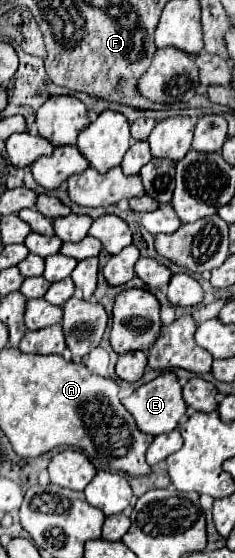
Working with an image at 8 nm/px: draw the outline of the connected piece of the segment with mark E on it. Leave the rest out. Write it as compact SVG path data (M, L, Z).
M163 372L155 380L139 386L129 398L123 400L123 406L135 418L139 430L153 434L153 436L165 434L165 432L171 432L173 428L177 428L179 420L185 416L185 410L187 410L175 372Z

